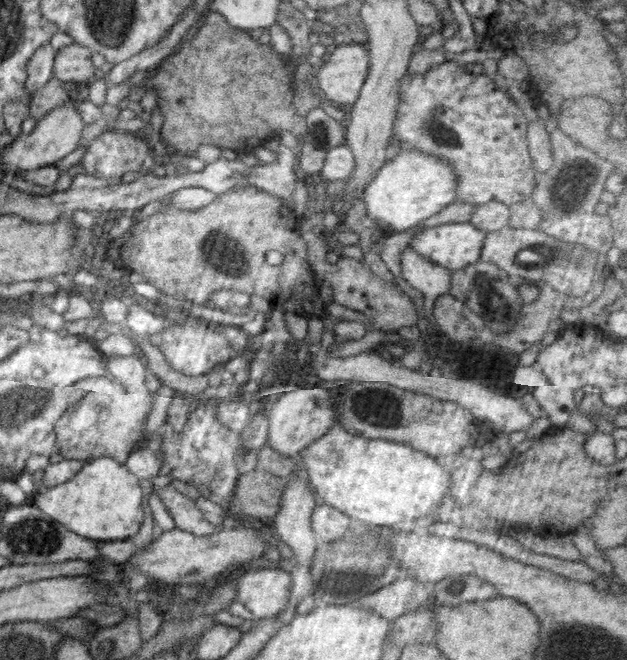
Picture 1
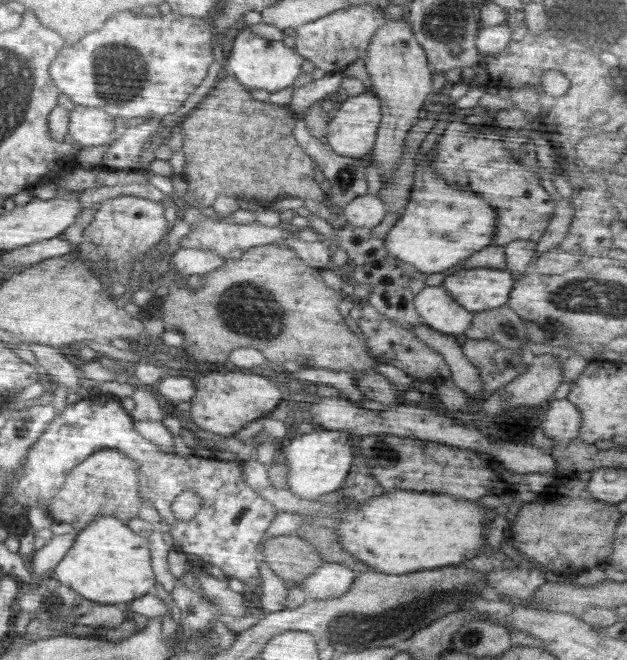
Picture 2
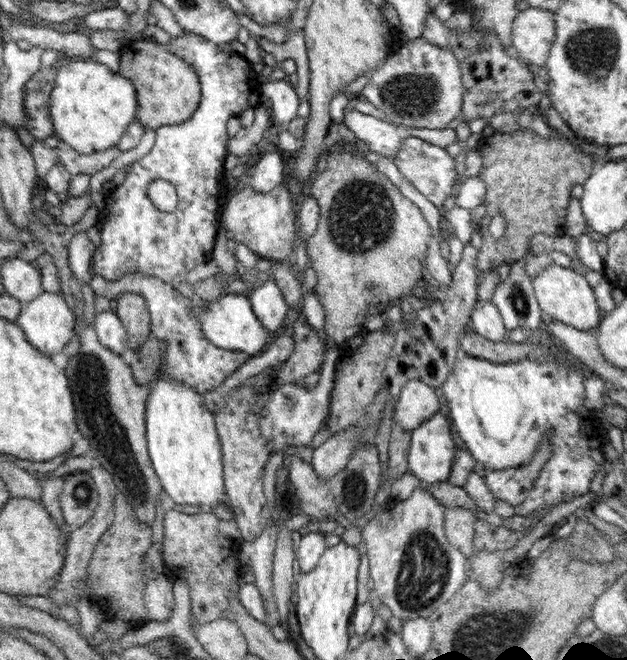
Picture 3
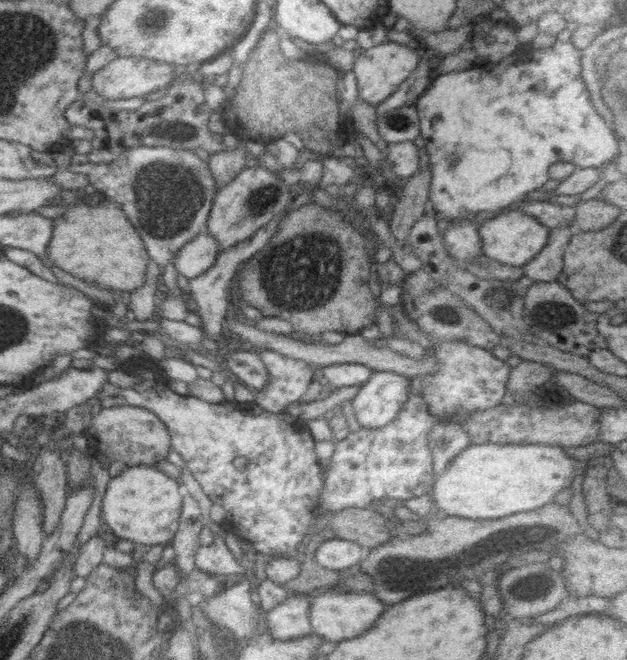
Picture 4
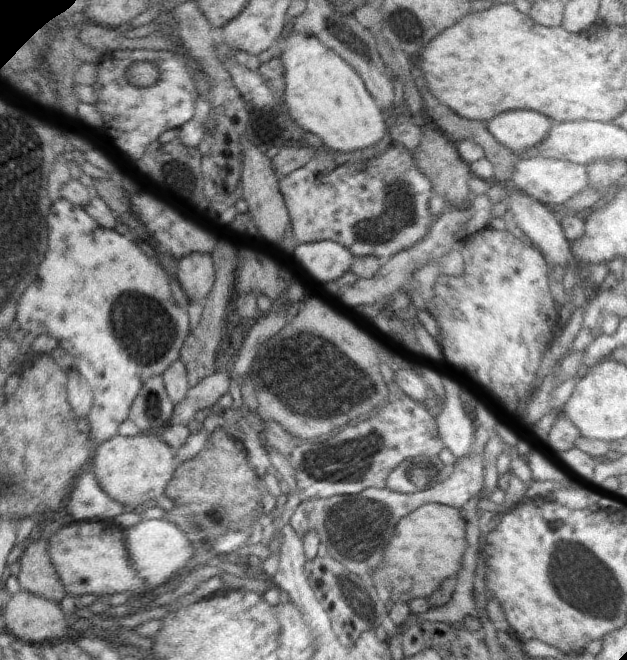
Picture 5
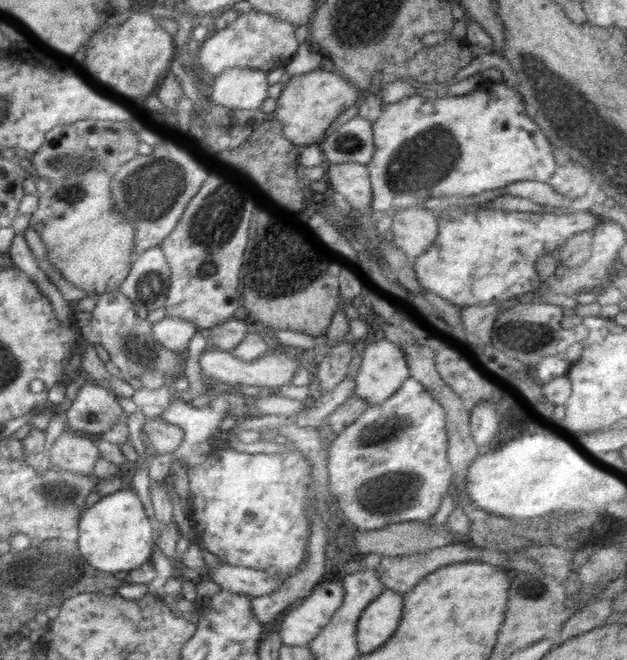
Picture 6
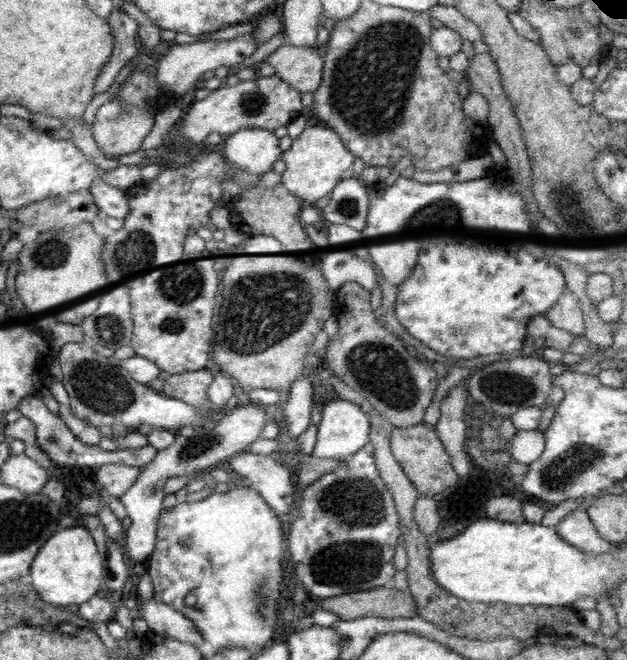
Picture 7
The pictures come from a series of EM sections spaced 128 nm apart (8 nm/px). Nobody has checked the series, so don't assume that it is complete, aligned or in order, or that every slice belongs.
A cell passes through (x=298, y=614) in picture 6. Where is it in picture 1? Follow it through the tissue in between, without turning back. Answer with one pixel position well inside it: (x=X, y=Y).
(x=213, y=645)

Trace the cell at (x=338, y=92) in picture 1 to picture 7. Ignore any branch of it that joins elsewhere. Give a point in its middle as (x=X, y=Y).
(x=316, y=161)

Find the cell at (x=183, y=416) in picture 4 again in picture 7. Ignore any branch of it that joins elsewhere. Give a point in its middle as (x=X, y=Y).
(x=219, y=562)

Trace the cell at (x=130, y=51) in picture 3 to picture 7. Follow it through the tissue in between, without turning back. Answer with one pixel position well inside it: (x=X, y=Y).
(x=20, y=472)

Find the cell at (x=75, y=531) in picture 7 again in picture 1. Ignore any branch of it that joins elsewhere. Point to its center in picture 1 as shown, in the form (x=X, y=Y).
(x=102, y=502)

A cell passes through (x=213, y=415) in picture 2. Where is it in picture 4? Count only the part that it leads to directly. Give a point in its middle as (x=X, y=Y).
(x=289, y=380)

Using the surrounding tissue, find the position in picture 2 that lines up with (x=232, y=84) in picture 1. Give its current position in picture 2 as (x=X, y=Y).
(x=248, y=143)

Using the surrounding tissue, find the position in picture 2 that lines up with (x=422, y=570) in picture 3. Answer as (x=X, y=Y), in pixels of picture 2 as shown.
(x=605, y=294)

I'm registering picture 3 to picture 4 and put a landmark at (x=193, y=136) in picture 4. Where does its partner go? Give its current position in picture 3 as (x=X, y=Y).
(x=480, y=109)

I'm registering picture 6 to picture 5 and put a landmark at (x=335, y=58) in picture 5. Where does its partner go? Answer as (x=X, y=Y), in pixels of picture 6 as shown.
(x=550, y=503)

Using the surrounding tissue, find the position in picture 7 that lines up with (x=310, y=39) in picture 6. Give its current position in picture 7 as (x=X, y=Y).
(x=320, y=103)

